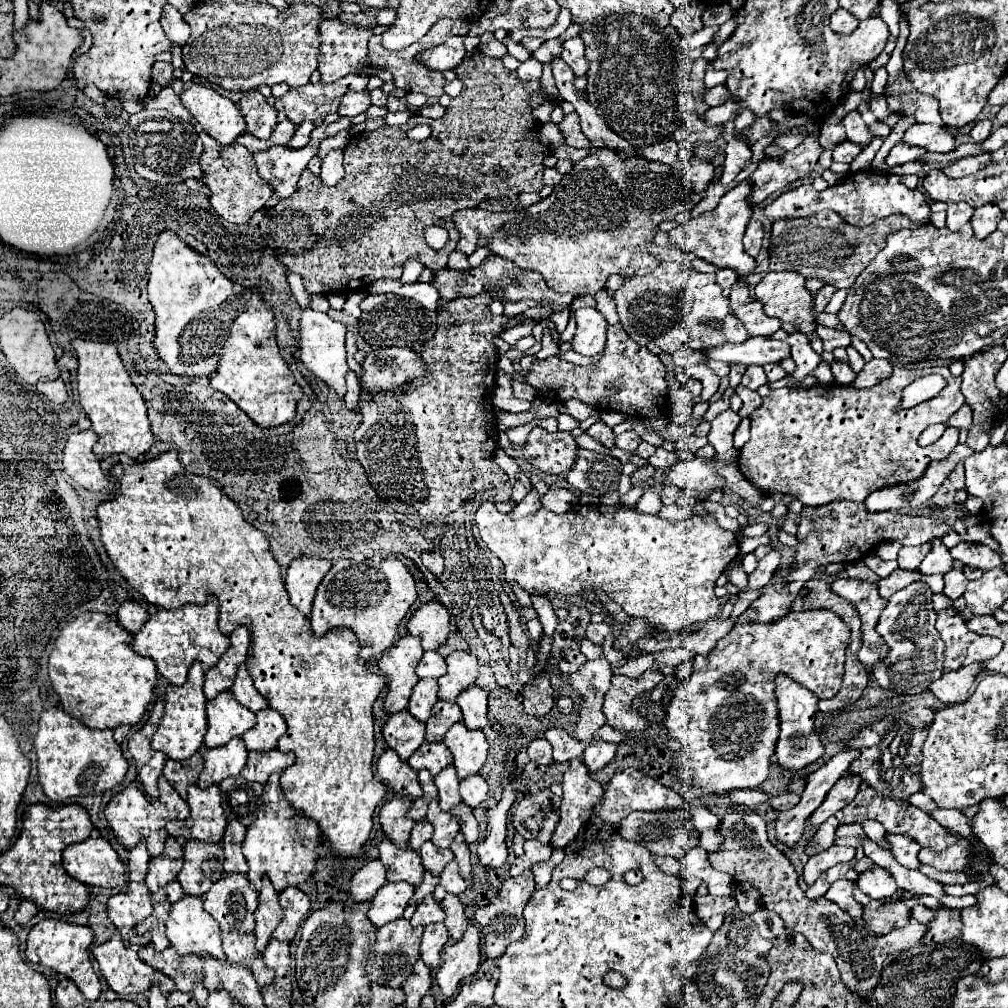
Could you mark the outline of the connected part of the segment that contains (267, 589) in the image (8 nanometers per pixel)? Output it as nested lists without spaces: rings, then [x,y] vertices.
[[[174,449],[168,451],[168,453],[164,453],[164,455],[160,455],[160,457],[156,457],[156,459],[152,459],[152,461],[146,461],[146,463],[136,463],[136,461],[130,463],[130,465],[118,463],[118,465],[112,467],[112,475],[120,483],[120,495],[114,501],[106,501],[106,503],[100,503],[98,505],[98,521],[100,521],[100,533],[102,533],[100,539],[102,539],[102,543],[104,543],[106,551],[108,551],[108,557],[112,559],[114,567],[124,575],[124,579],[148,603],[152,603],[156,607],[162,607],[162,609],[178,609],[178,607],[182,607],[186,603],[204,603],[208,595],[214,595],[220,601],[220,631],[224,635],[230,635],[240,625],[244,625],[244,627],[250,629],[252,645],[250,645],[250,651],[248,651],[248,657],[246,657],[248,673],[252,675],[256,689],[266,697],[266,701],[270,703],[270,707],[276,709],[284,717],[284,721],[288,725],[288,731],[280,737],[278,749],[282,753],[292,751],[296,755],[296,763],[282,773],[282,789],[284,789],[284,795],[286,795],[288,801],[292,801],[292,805],[296,809],[304,811],[310,819],[314,819],[320,825],[320,831],[330,841],[334,853],[338,853],[338,855],[358,855],[360,847],[370,837],[370,831],[372,831],[372,813],[374,813],[378,801],[382,801],[384,795],[386,795],[386,785],[380,783],[374,777],[374,773],[372,773],[372,757],[374,757],[374,719],[372,719],[372,705],[378,699],[380,691],[384,689],[386,677],[384,675],[378,675],[378,673],[372,673],[364,665],[364,661],[358,657],[358,637],[354,635],[352,629],[348,629],[348,627],[336,627],[336,629],[330,629],[322,637],[316,637],[312,633],[310,619],[304,613],[296,611],[290,605],[290,601],[288,601],[288,593],[286,593],[286,587],[284,587],[284,579],[282,579],[282,573],[280,573],[280,565],[276,563],[276,559],[270,553],[268,535],[262,533],[262,531],[258,531],[256,527],[252,527],[244,519],[244,515],[238,509],[238,505],[220,487],[216,487],[208,477],[200,477],[200,475],[188,473],[180,465]]]

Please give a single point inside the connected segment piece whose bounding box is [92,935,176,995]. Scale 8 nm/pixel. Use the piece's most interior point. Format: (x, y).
(119, 963)

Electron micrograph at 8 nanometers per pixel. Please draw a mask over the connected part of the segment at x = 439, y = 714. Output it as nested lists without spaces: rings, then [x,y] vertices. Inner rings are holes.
[[[438,701],[436,707],[432,709],[432,715],[426,723],[426,741],[428,743],[440,743],[446,735],[446,731],[454,725],[462,721],[462,711],[456,703],[448,703],[448,701]]]

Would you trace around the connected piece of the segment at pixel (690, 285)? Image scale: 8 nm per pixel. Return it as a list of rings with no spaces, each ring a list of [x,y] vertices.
[[[660,263],[660,267],[646,277],[630,277],[622,283],[622,287],[614,293],[614,301],[618,307],[620,323],[628,331],[628,335],[648,347],[650,353],[674,353],[678,349],[690,347],[696,351],[706,351],[712,347],[720,347],[724,343],[742,343],[750,337],[744,323],[732,313],[730,299],[722,295],[722,287],[714,281],[712,273],[696,273],[688,271],[682,263]]]

